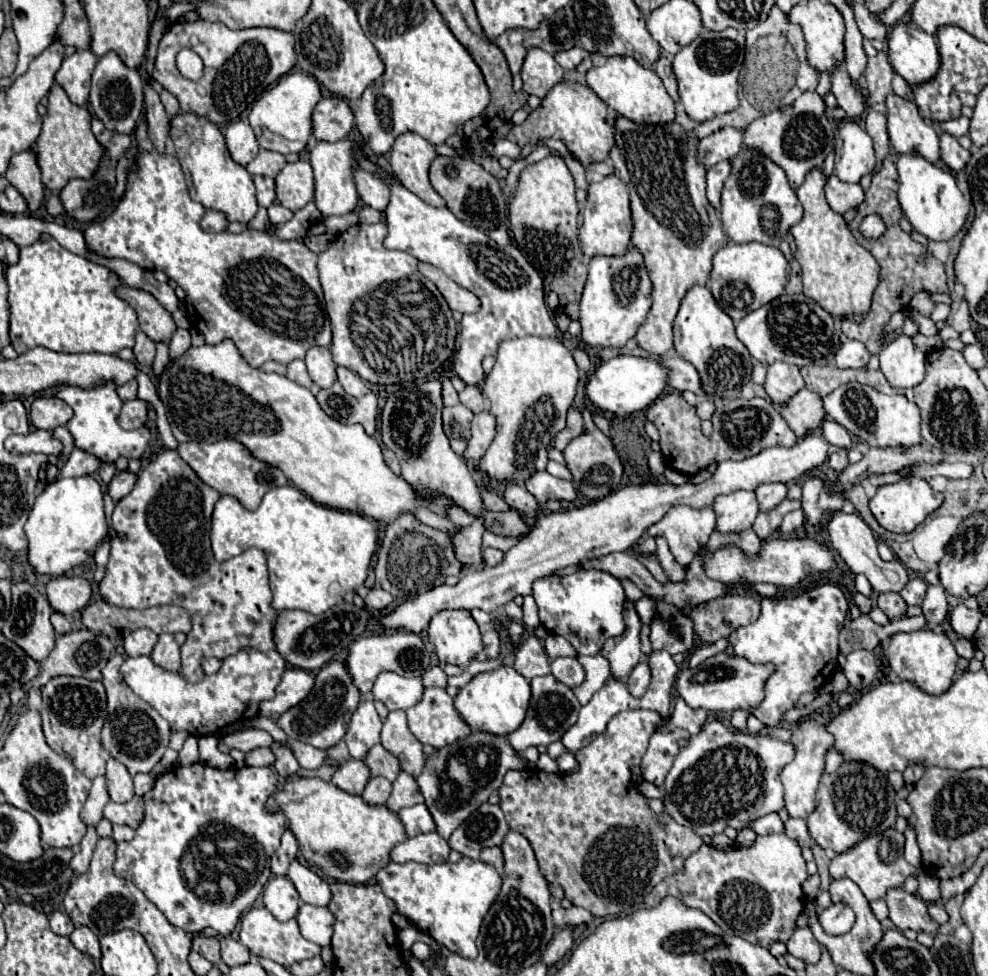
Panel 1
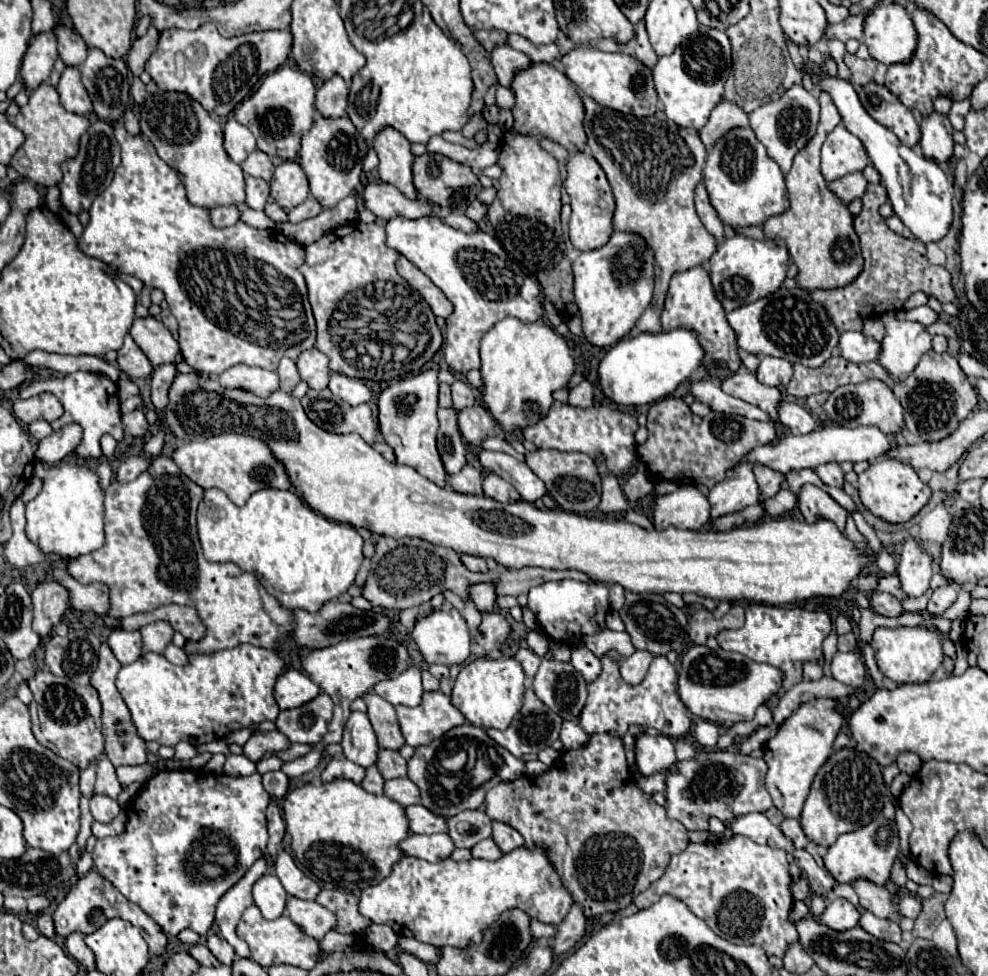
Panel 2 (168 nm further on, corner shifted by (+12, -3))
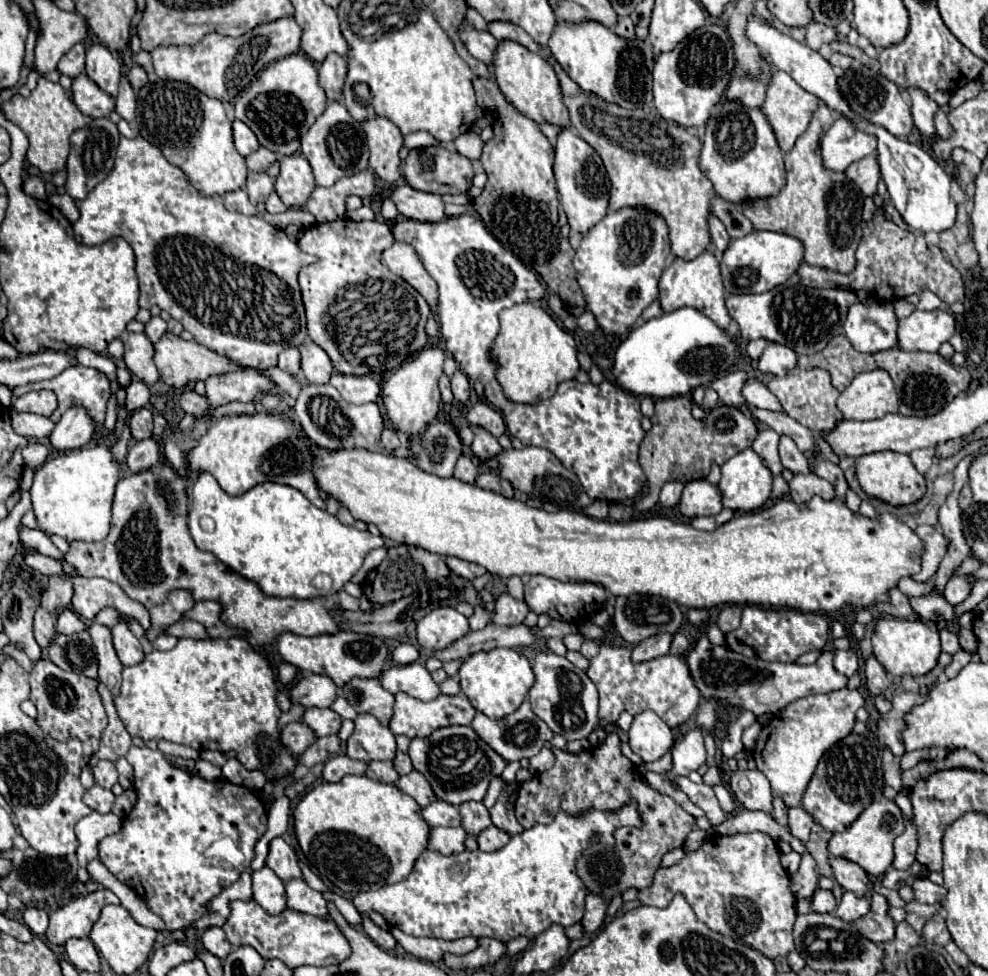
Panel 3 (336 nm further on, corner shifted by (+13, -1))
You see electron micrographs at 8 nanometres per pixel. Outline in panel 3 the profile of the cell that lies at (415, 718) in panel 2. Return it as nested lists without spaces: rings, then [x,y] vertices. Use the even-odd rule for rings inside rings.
[[[396,693],[394,713],[392,713],[392,719],[390,719],[388,727],[392,729],[394,735],[406,735],[410,739],[414,739],[414,737],[422,737],[424,739],[424,737],[428,737],[432,731],[436,731],[440,727],[470,725],[474,715],[476,715],[476,709],[472,707],[472,703],[468,701],[468,697],[464,693],[460,693],[456,697],[440,695],[438,699],[432,699],[432,701],[420,701],[420,699],[408,697],[406,693]]]

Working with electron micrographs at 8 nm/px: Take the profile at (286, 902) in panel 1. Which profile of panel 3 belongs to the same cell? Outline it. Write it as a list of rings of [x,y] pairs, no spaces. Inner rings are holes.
[[[262,867],[252,873],[254,879],[254,901],[268,913],[276,915],[286,909],[284,883],[268,867]]]

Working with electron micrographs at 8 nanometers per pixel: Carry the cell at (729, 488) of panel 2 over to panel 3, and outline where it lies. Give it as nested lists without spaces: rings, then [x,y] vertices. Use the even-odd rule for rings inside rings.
[[[742,449],[722,465],[722,505],[732,511],[760,509],[772,493],[772,471],[752,449]]]

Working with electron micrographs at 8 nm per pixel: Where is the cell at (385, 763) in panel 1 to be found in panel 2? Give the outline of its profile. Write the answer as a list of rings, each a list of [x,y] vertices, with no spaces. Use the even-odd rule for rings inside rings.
[[[379,749],[375,765],[381,771],[383,779],[395,779],[395,777],[405,777],[407,775],[407,761],[399,755],[399,751]]]

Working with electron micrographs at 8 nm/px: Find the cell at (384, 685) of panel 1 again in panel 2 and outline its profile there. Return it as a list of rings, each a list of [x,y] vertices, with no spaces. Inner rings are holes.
[[[409,667],[395,679],[381,681],[373,687],[373,693],[389,701],[393,707],[397,705],[407,705],[415,707],[421,703],[423,687],[421,687],[421,671],[417,667]]]

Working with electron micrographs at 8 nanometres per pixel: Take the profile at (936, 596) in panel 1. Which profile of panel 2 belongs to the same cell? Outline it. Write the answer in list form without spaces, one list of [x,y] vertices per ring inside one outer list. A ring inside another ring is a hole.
[[[945,585],[945,587],[939,587],[933,591],[929,603],[927,603],[927,611],[931,615],[943,615],[947,607],[951,607],[957,599],[957,591],[953,585]]]

